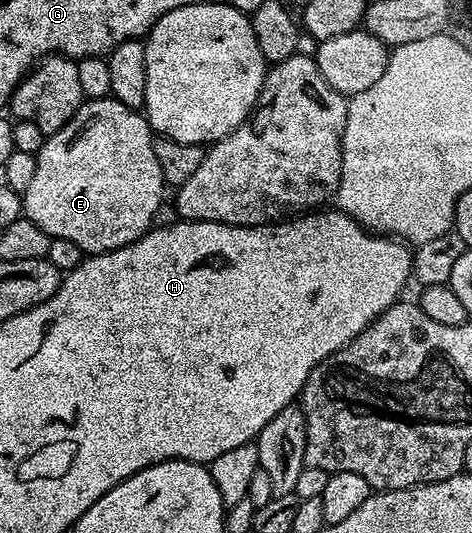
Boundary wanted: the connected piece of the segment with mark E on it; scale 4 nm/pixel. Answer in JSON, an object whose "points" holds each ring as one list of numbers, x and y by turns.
{"points":[[112,98,85,100,80,110,58,132,50,132,46,135,45,144,38,150,35,174,31,177,31,186,27,186,27,190,23,194,24,219,35,222,35,226,39,226,39,230,43,230,54,240,75,242,75,246,79,246,82,253,85,254,110,252,111,250,119,250,128,244,134,244,140,236,144,236,153,227,155,214,159,210,161,203,166,199,165,191,167,191,167,185,163,174,159,170,159,158,155,158,154,139,155,133,153,129,149,127,148,120,138,109,123,106,123,102]]}

